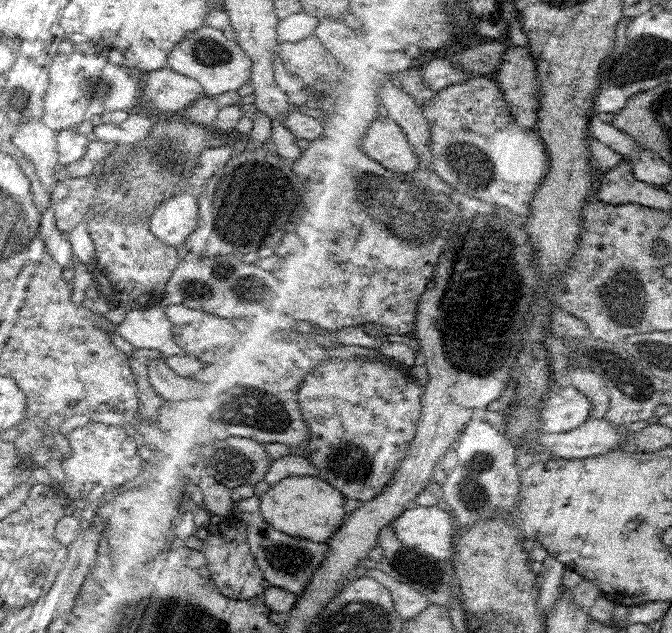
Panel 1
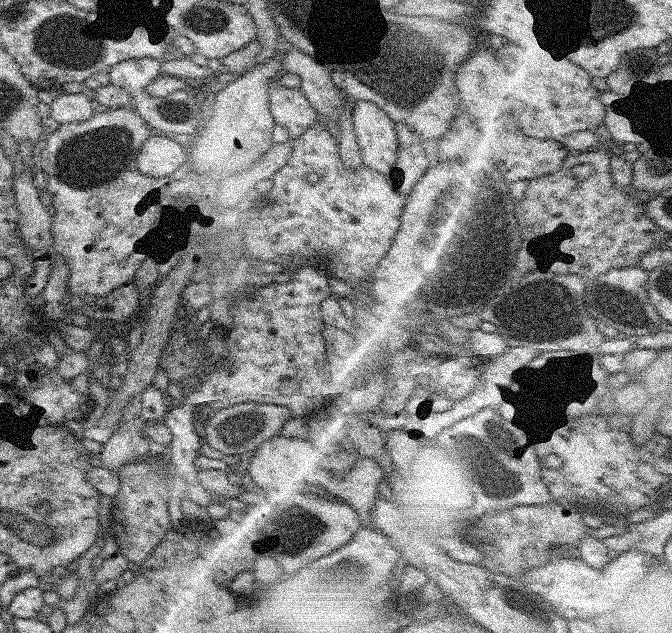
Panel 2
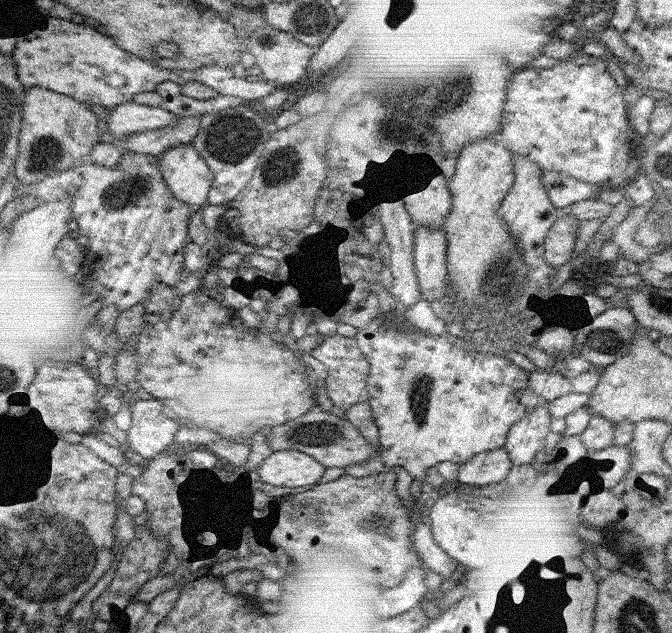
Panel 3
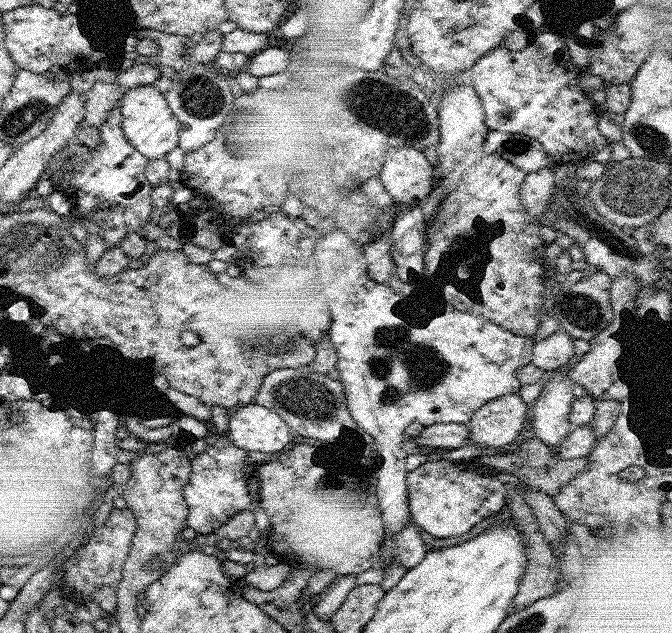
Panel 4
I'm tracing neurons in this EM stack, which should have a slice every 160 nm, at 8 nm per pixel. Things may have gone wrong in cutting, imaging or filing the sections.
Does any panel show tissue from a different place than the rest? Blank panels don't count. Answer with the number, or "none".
none

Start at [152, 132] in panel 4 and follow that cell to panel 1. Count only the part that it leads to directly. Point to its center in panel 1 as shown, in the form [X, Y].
[179, 215]

